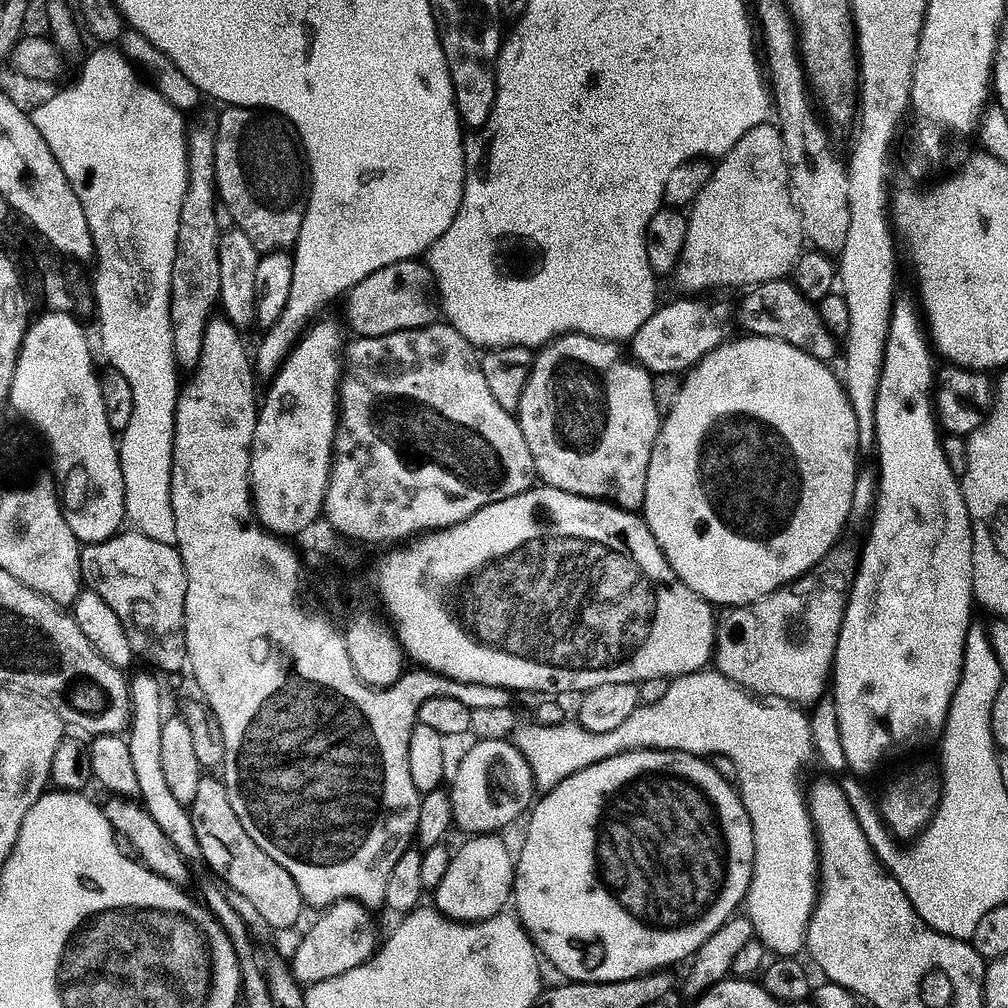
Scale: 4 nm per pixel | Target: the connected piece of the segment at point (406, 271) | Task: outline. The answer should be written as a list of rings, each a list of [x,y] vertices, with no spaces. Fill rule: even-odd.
[[[419,259],[403,260],[394,266],[370,274],[366,282],[358,282],[346,297],[348,322],[360,338],[382,338],[402,330],[428,328],[442,316],[440,287],[432,269]]]

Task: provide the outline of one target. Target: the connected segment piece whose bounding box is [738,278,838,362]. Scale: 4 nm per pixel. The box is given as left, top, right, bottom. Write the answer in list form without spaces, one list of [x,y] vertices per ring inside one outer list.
[[[785,278],[757,284],[751,290],[743,293],[744,301],[738,304],[738,324],[750,336],[761,336],[778,342],[786,342],[798,350],[813,356],[815,360],[832,362],[836,356],[837,337],[826,330],[826,322],[822,322],[819,307],[813,301],[807,300],[792,283]]]

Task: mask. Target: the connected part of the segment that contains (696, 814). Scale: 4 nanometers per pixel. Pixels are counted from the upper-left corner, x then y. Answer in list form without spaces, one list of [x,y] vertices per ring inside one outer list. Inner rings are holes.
[[[643,748],[637,752],[618,754],[598,762],[551,789],[544,801],[531,809],[528,841],[524,853],[519,853],[516,866],[514,904],[520,907],[518,919],[531,936],[543,959],[548,960],[564,975],[563,979],[577,984],[613,984],[639,976],[671,969],[671,964],[691,961],[722,926],[741,911],[748,898],[748,887],[753,878],[755,838],[752,822],[746,812],[739,791],[711,765],[711,761],[684,752],[659,752]]]

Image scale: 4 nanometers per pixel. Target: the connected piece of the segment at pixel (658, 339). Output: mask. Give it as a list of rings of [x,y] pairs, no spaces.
[[[680,298],[673,304],[657,307],[655,314],[634,334],[630,341],[631,359],[653,377],[687,374],[701,364],[714,350],[733,339],[734,308],[728,304],[711,304],[708,298]]]

